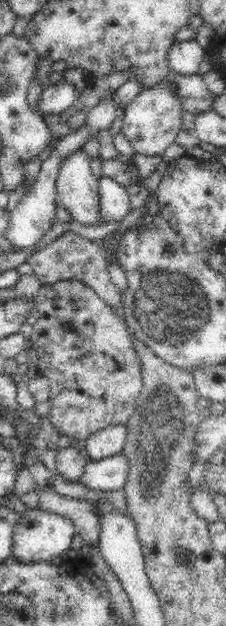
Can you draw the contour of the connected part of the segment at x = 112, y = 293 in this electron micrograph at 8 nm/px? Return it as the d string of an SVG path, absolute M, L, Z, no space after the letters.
M71 230L64 231L50 243L28 256L25 260L33 269L33 274L43 285L54 283L56 280L73 279L78 280L110 306L118 315L122 315L121 290L112 283L106 262L105 252L100 249L97 241L92 241L80 236Z

